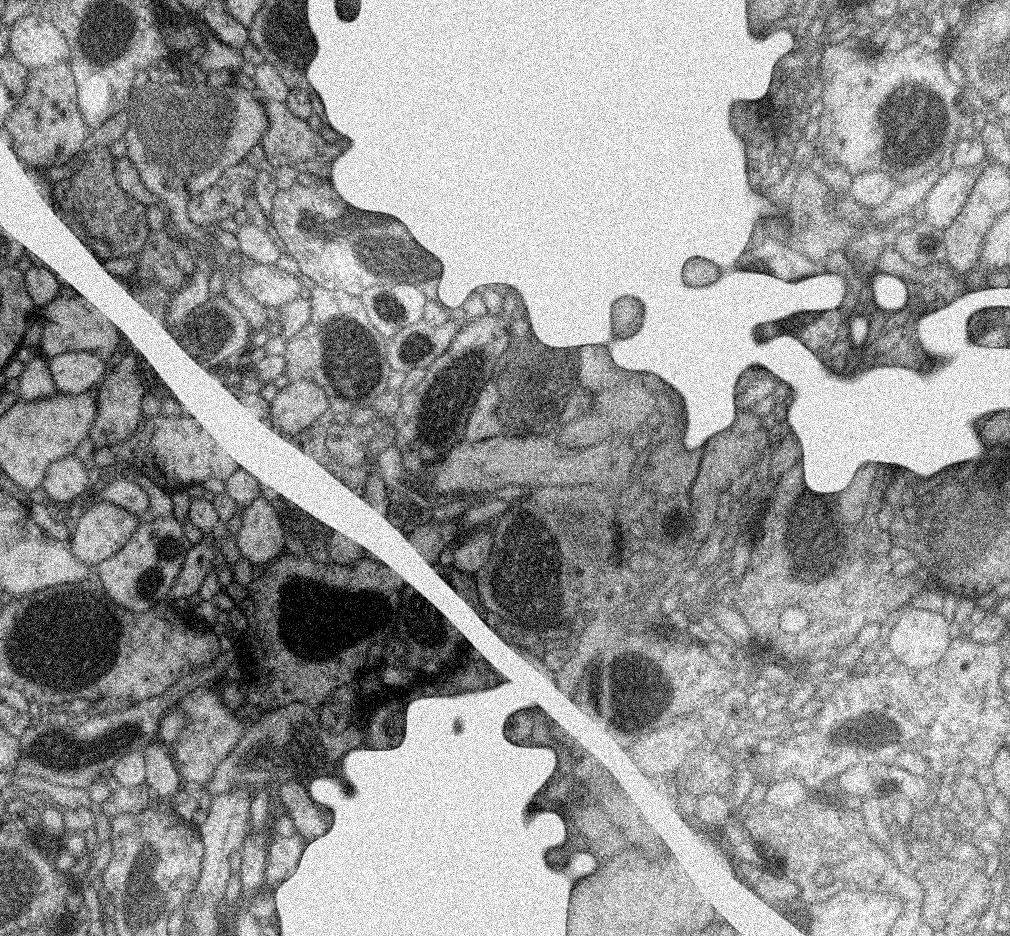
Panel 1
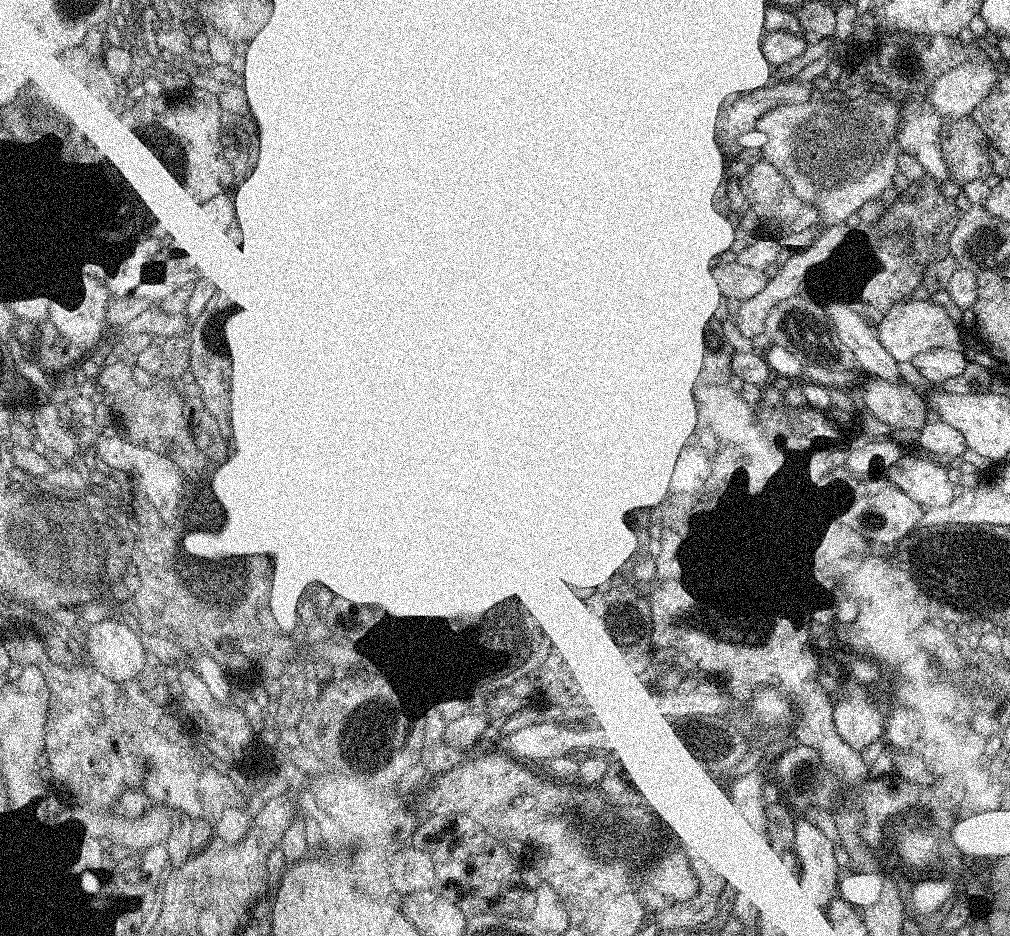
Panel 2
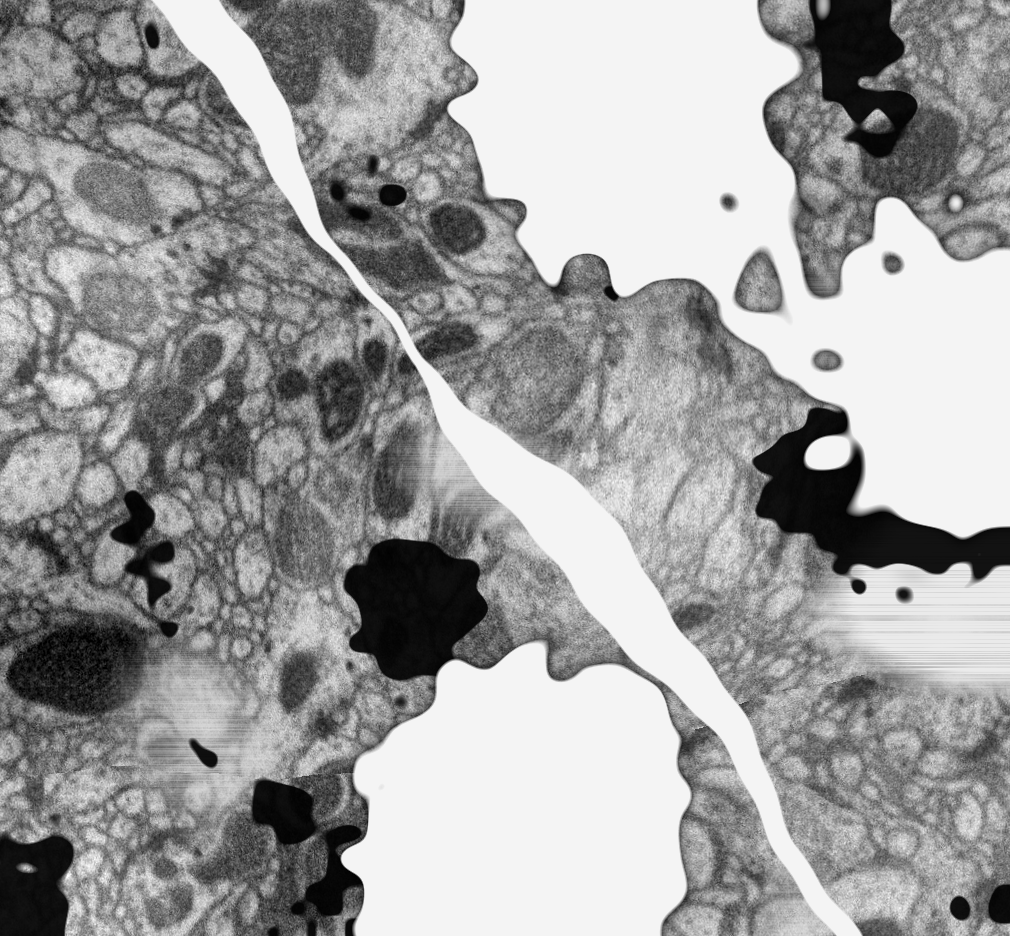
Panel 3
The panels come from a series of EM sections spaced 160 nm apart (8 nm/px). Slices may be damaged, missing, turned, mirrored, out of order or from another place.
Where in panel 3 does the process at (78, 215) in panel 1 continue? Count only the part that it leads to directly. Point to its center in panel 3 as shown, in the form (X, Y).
(34, 234)

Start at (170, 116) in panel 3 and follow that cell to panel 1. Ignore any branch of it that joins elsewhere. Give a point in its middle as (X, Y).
(227, 31)

